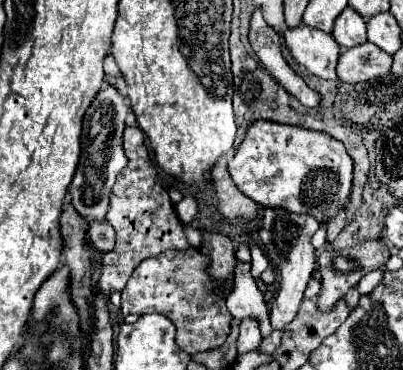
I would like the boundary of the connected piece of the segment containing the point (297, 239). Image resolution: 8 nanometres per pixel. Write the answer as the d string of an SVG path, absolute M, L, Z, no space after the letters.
M267 208L263 214L263 228L259 232L259 240L263 250L267 250L267 258L271 264L275 264L275 270L279 274L279 294L275 298L275 304L271 306L271 326L273 332L263 338L259 344L259 352L263 354L273 354L277 346L281 344L281 336L285 332L285 326L295 318L299 304L303 300L305 286L317 266L315 262L315 248L311 246L311 236L317 232L321 224L309 216L309 214L293 214L285 208Z

